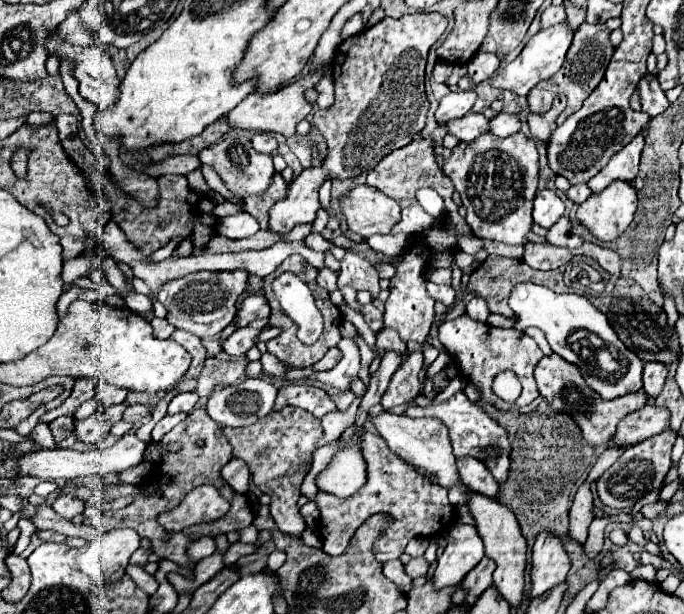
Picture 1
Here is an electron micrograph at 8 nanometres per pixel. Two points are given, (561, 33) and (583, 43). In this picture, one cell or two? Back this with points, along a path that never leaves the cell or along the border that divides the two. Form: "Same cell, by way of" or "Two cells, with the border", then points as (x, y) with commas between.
Two cells, with the border (538, 83), (546, 81), (548, 78), (553, 78), (554, 74), (557, 74), (562, 69), (567, 53), (569, 53), (570, 46), (572, 45), (576, 28)

